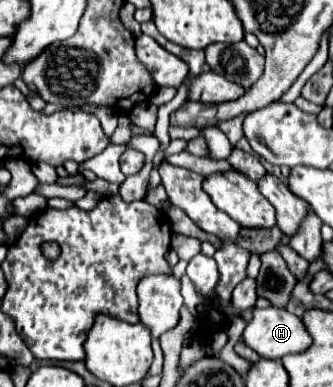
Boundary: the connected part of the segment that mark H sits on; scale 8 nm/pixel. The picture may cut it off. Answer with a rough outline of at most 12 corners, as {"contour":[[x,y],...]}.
{"contour":[[254,308],[242,340],[262,358],[304,352],[312,338],[286,308]]}

